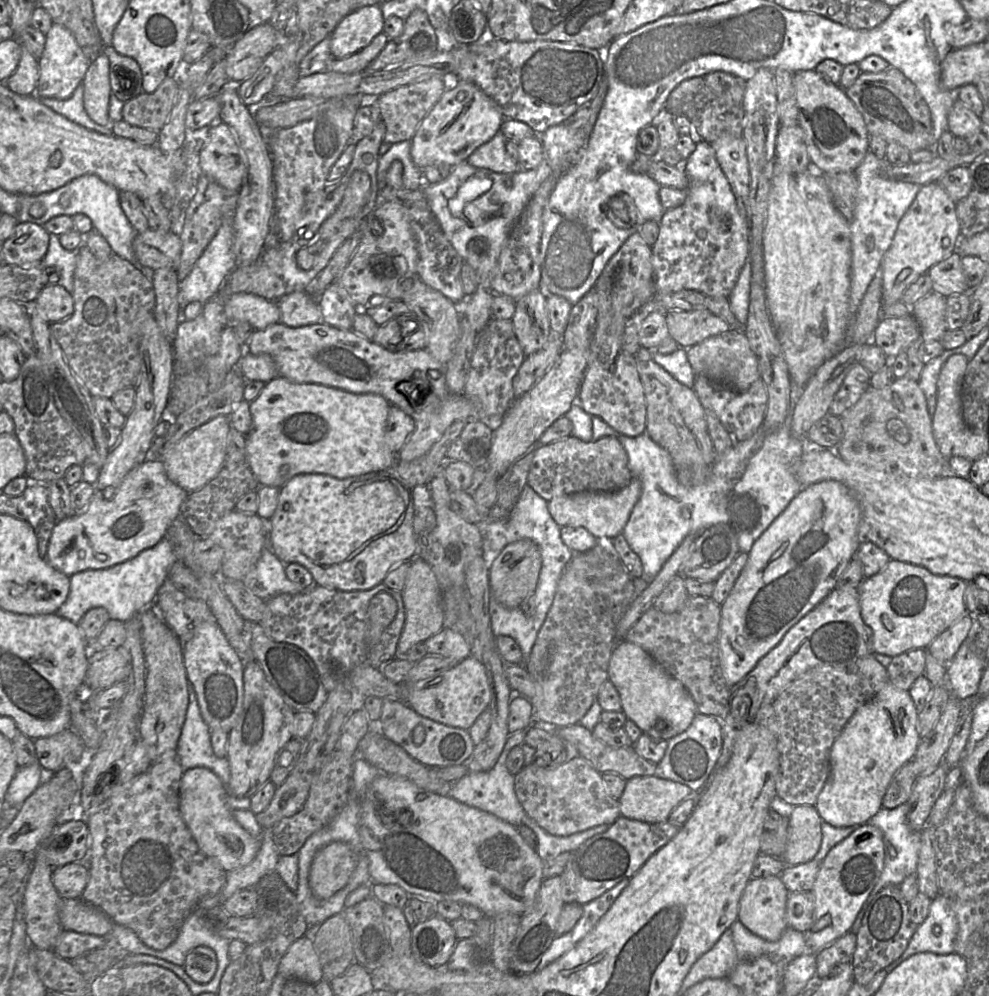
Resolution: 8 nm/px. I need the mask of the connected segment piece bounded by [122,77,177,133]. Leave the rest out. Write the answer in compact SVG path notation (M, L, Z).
M166 78L153 93L142 92L125 102L122 120L158 133L171 113L176 96L177 82L173 78Z

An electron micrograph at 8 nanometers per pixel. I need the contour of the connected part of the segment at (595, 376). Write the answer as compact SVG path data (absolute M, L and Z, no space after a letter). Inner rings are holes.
M640 231L632 234L612 257L594 285L594 290L598 298L598 312L588 349L588 366L580 385L578 401L585 412L601 418L618 433L636 437L646 432L646 399L639 375L637 358L624 352L623 337L632 316L656 294L652 246L645 242Z

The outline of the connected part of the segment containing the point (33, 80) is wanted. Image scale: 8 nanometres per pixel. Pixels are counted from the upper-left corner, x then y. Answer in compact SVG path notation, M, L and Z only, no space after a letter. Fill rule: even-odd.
M21 47L20 61L16 70L5 81L6 86L21 96L35 95L38 78L38 60L25 47Z

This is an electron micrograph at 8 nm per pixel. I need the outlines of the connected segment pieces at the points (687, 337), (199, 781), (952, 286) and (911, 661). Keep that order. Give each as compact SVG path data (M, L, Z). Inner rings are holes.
M708 309L665 311L670 337L680 348L691 348L709 337L730 330L729 324Z
M195 767L184 771L179 789L181 816L199 848L227 872L248 865L260 848L260 839L248 833L233 817L227 804L228 789L210 769Z
M953 252L928 270L933 292L948 297L952 294L970 293L973 290L967 284L961 258L958 252Z
M914 649L893 657L887 673L895 687L909 691L914 681L924 674L925 667L926 650Z

